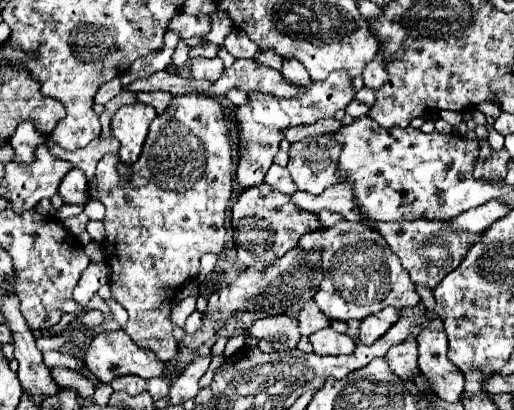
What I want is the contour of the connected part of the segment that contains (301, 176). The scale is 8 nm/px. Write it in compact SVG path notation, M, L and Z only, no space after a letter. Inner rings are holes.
M328 134L294 142L288 154L288 170L298 190L320 194L326 186L340 182L336 174L340 144L330 140Z

